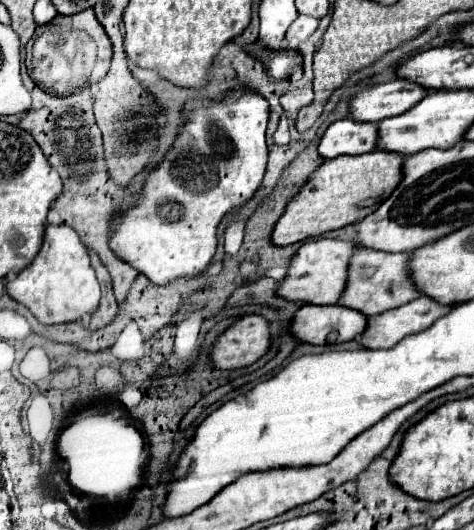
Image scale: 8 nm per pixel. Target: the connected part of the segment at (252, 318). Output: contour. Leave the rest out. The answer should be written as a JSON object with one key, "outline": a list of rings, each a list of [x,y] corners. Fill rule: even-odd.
{"outline":[[[247,315],[233,323],[211,351],[217,369],[239,369],[255,363],[271,347],[271,323],[263,315]]]}

